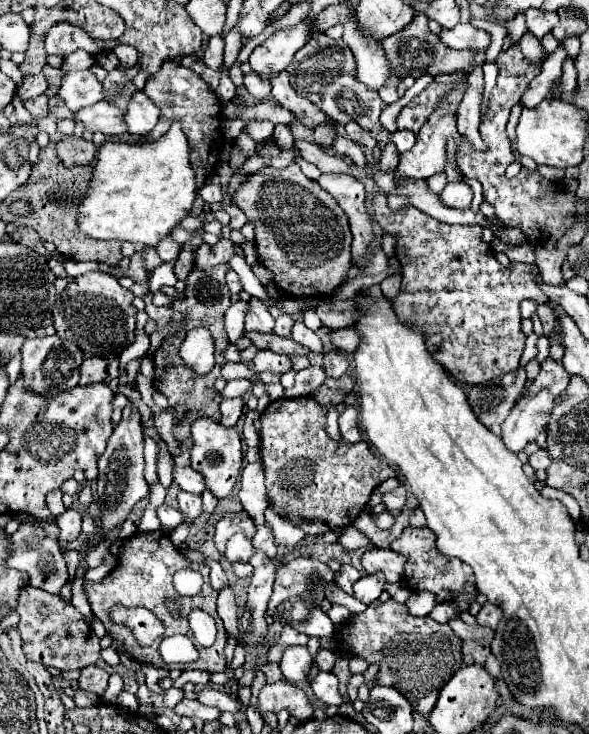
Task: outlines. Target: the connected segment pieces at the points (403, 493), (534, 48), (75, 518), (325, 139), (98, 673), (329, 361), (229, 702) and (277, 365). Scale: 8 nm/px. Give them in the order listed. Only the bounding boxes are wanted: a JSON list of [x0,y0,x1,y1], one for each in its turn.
[[383,484,407,512],[519,32,543,66],[55,510,81,542],[315,120,337,148],[79,666,109,696],[323,350,349,378],[195,688,243,714],[253,350,291,374]]

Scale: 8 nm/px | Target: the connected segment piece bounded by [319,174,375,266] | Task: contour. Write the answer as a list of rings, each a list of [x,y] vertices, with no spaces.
[[[323,174],[319,178],[319,184],[323,190],[327,190],[337,204],[343,208],[343,212],[349,218],[351,232],[353,232],[353,266],[361,266],[365,260],[371,244],[373,244],[373,228],[371,228],[371,216],[365,208],[365,188],[355,176],[345,174]]]

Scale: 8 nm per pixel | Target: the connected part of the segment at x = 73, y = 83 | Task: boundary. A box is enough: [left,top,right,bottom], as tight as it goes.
[59,70,103,112]

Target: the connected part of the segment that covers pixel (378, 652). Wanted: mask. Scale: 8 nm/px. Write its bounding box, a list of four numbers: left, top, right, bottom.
[337,600,463,716]

